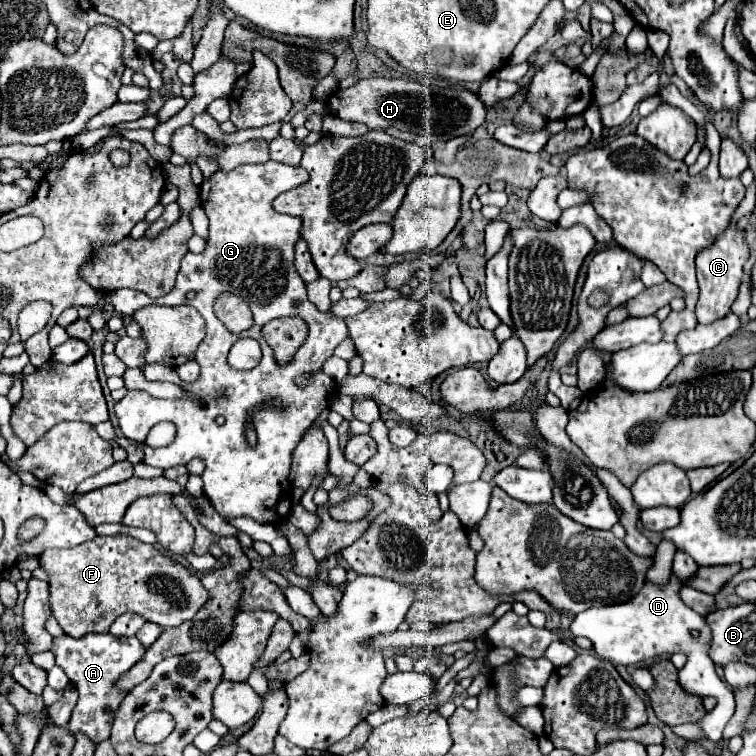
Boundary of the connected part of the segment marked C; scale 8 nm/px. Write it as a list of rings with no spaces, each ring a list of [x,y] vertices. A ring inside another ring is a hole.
[[[730,224],[712,246],[700,250],[700,254],[696,256],[696,272],[698,272],[698,284],[700,284],[696,316],[700,324],[710,324],[714,320],[724,318],[730,312],[730,306],[738,296],[738,286],[744,274],[742,266],[748,260],[748,256],[750,256],[750,248],[744,240],[744,230],[740,230],[738,224]]]

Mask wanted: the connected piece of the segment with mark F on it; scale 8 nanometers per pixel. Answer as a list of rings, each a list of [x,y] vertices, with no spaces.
[[[128,534],[114,536],[96,536],[94,540],[80,544],[74,550],[46,550],[40,556],[40,566],[50,576],[50,608],[58,624],[66,634],[80,638],[90,632],[108,632],[110,624],[124,612],[136,612],[144,616],[148,622],[160,624],[164,628],[180,626],[190,620],[202,604],[208,600],[208,592],[204,590],[200,578],[192,574],[182,564],[174,562],[170,556],[162,554],[152,544],[144,544],[138,538]]]

